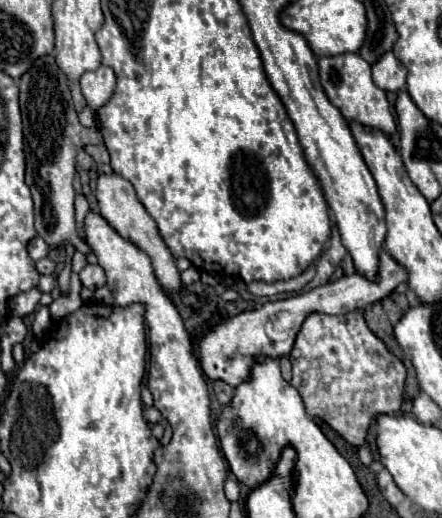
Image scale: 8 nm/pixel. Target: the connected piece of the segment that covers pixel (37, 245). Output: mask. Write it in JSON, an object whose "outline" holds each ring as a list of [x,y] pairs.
{"outline":[[[33,238],[31,242],[29,242],[29,256],[33,258],[33,260],[41,260],[41,258],[45,258],[49,254],[49,246],[45,246],[45,242],[41,242],[41,238]]]}

